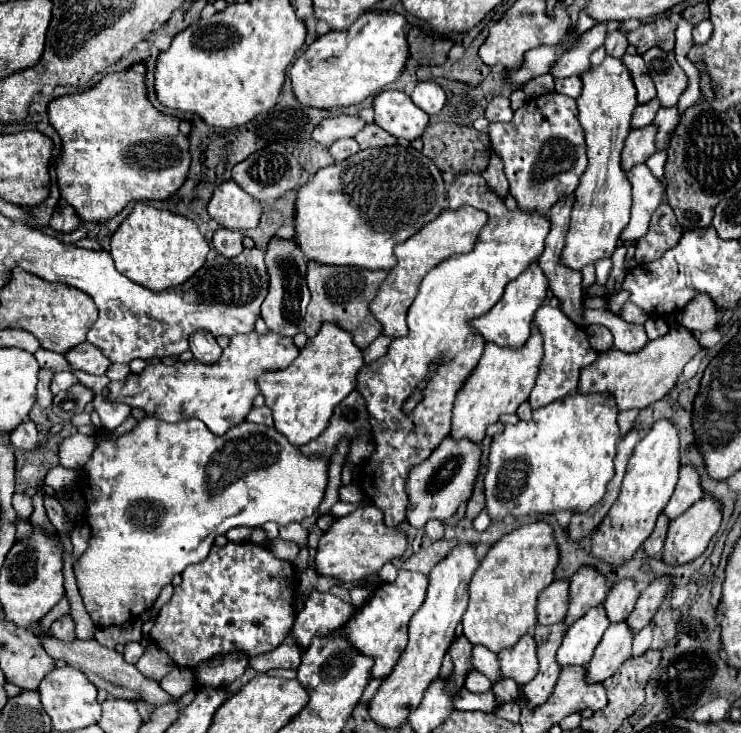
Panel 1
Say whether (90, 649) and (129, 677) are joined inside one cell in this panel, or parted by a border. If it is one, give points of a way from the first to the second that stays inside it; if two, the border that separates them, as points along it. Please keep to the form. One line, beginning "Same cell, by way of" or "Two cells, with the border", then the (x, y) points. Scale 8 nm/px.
Same cell, by way of (103, 672)

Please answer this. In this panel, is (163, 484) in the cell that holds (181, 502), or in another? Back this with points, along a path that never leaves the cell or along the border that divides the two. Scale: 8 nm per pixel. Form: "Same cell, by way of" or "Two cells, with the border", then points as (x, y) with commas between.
Same cell, by way of (172, 492)

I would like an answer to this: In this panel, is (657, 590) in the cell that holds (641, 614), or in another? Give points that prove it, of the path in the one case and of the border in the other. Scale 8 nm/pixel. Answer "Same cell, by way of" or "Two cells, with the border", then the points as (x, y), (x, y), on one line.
Same cell, by way of (643, 608), (651, 602)

